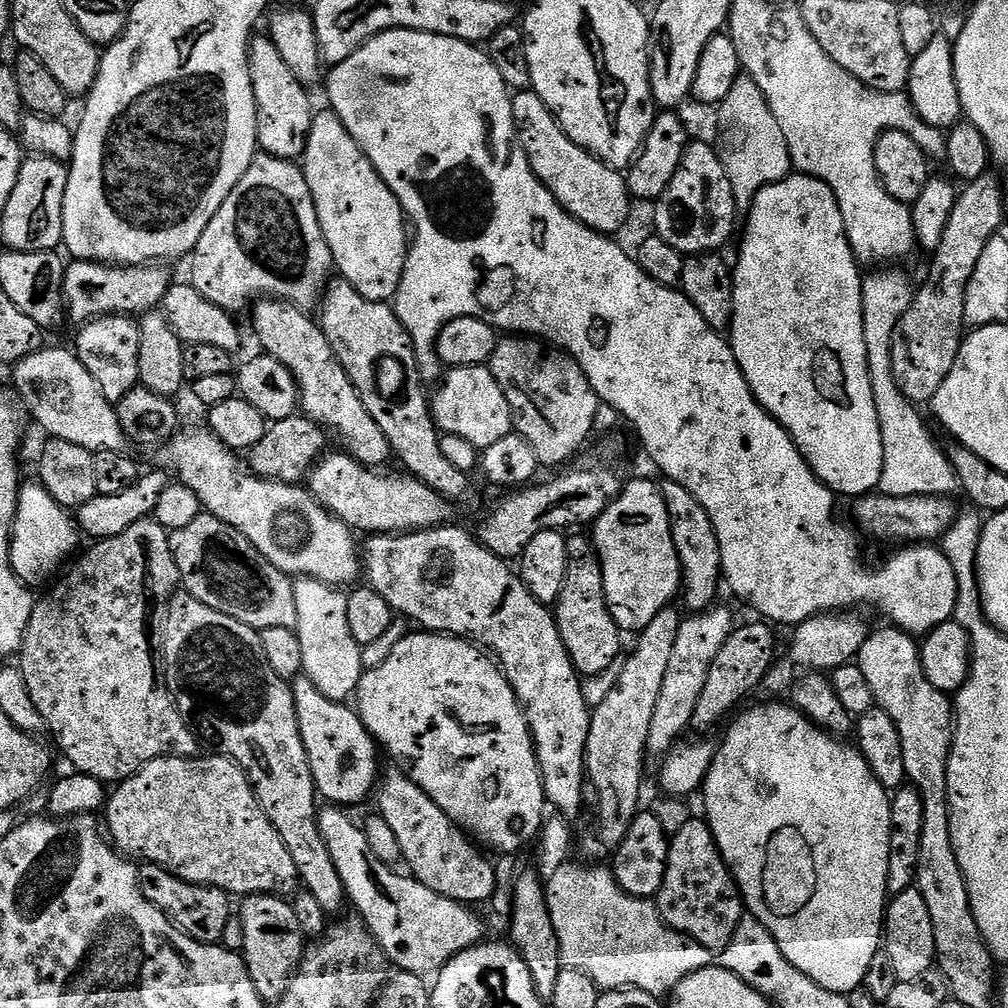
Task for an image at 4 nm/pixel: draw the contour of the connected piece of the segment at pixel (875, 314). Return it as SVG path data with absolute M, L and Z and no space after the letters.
M872 272L864 276L864 289L862 290L862 326L864 327L864 337L866 338L866 350L868 351L868 369L870 370L870 382L874 390L874 406L878 410L878 422L882 430L882 444L884 446L884 465L882 466L882 478L880 479L879 491L885 496L947 496L960 492L960 483L958 482L958 474L954 470L954 466L948 460L948 453L942 447L936 445L936 440L932 437L930 429L924 425L924 420L920 417L921 409L913 404L911 400L907 400L902 394L900 387L896 385L896 379L892 373L892 343L894 342L894 330L898 326L898 322L902 318L902 314L906 314L906 310L910 310L912 298L914 295L914 284L911 284L906 277L900 272Z

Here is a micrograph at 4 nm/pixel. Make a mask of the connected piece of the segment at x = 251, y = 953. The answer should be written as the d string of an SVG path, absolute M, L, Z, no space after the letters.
M246 896L239 901L238 919L242 922L244 965L248 968L250 982L254 982L254 990L258 990L265 1002L281 1000L300 969L306 947L306 937L302 934L302 926L298 926L298 917L294 915L291 903L278 896Z

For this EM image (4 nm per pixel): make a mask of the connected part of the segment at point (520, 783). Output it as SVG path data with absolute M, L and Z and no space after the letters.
M423 630L405 634L382 666L365 671L354 704L373 740L396 760L395 767L426 790L477 845L496 852L520 852L541 835L546 801L532 731L504 671L487 651L458 636Z

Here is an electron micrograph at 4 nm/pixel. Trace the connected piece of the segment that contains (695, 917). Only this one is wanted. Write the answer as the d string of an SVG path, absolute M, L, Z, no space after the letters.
M707 819L688 820L677 832L673 831L668 845L668 861L666 862L666 874L662 878L662 890L654 898L656 909L661 918L674 930L694 938L696 944L701 944L713 954L724 951L736 933L736 927L746 915L744 901L740 898L740 887L736 885L736 879L732 876L727 862L722 858L720 847L712 833L712 827Z

